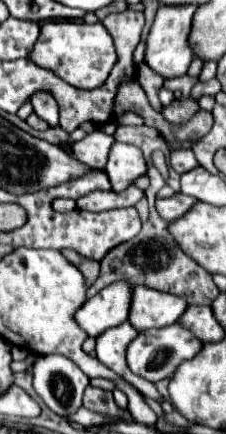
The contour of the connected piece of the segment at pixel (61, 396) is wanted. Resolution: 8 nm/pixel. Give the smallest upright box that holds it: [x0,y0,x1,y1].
[33,355,89,415]

